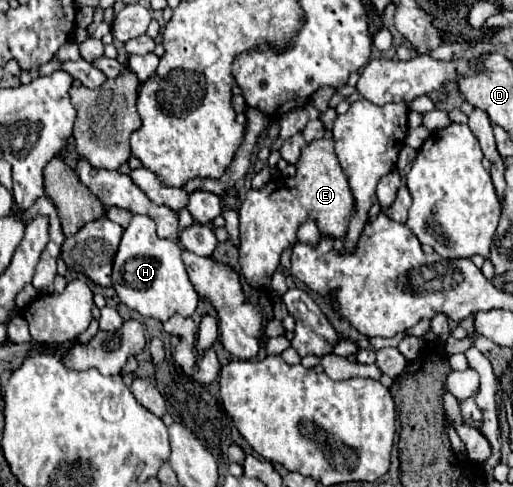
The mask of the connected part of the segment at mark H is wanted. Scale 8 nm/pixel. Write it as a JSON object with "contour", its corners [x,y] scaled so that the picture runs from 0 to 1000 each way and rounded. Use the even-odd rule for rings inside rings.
{"contour":[[[257,444],[253,464],[238,480],[238,497],[222,530],[218,575],[238,624],[273,641],[277,649],[292,649],[312,661],[324,661],[339,645],[366,653],[386,624],[386,604],[366,575],[351,505],[343,497],[308,489],[304,460],[292,444]]]}

